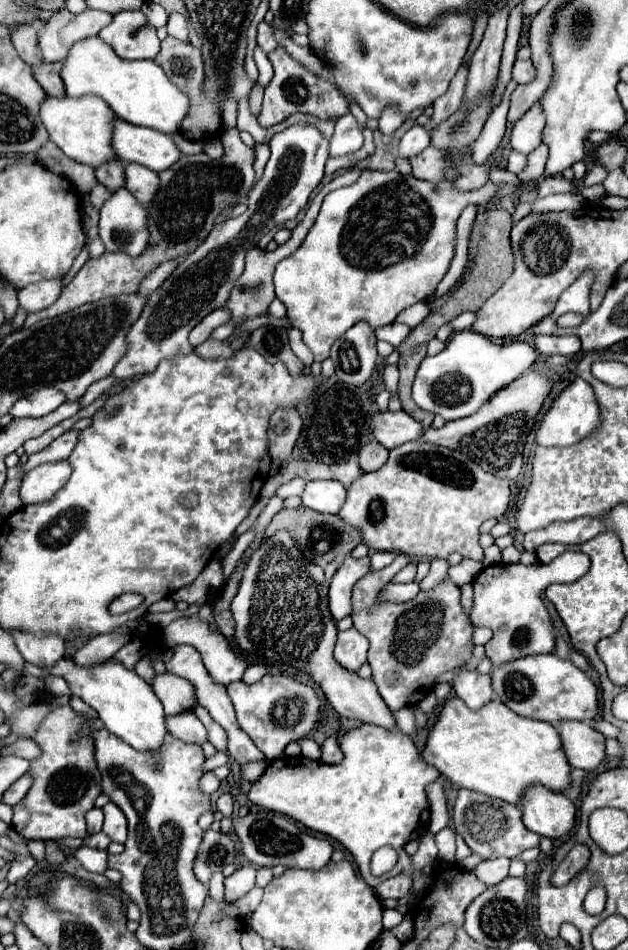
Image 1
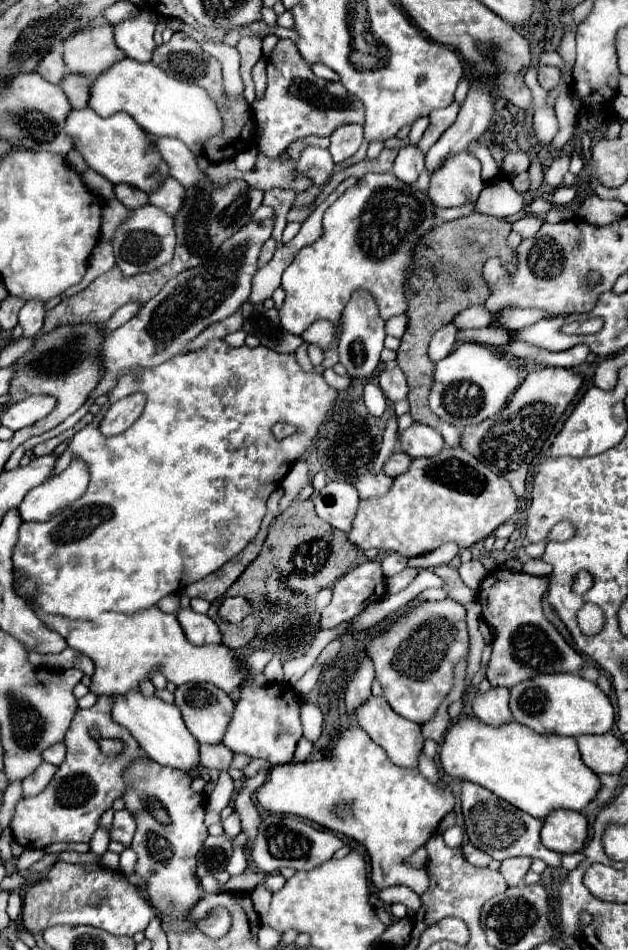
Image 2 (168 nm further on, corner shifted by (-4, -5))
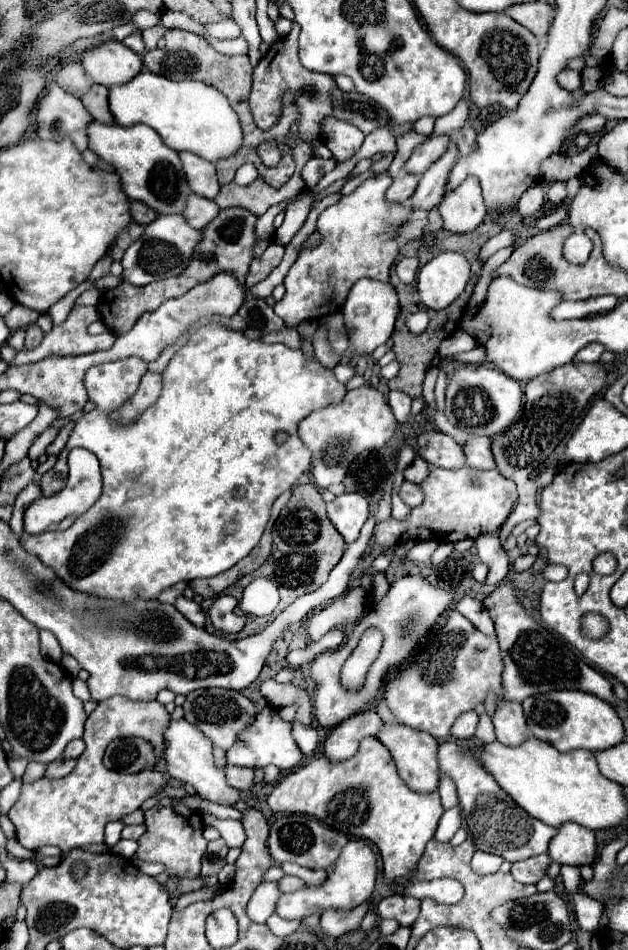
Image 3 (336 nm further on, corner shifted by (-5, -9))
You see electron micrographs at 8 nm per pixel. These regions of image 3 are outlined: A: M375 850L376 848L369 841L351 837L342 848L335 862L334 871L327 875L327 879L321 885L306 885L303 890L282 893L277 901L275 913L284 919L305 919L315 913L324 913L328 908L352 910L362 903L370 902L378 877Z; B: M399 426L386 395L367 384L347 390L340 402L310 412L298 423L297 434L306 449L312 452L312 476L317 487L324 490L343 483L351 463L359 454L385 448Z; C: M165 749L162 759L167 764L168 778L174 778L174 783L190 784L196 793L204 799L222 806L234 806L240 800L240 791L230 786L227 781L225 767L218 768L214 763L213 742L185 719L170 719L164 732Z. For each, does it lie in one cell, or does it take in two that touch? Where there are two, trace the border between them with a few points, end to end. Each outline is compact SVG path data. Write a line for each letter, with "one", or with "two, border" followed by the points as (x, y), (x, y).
A: one
B: one
C: one

